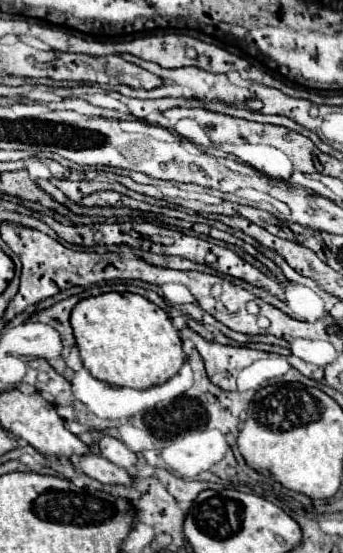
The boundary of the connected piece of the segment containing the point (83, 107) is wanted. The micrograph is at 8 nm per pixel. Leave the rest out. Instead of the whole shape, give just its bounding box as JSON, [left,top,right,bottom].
[49,98,125,118]

